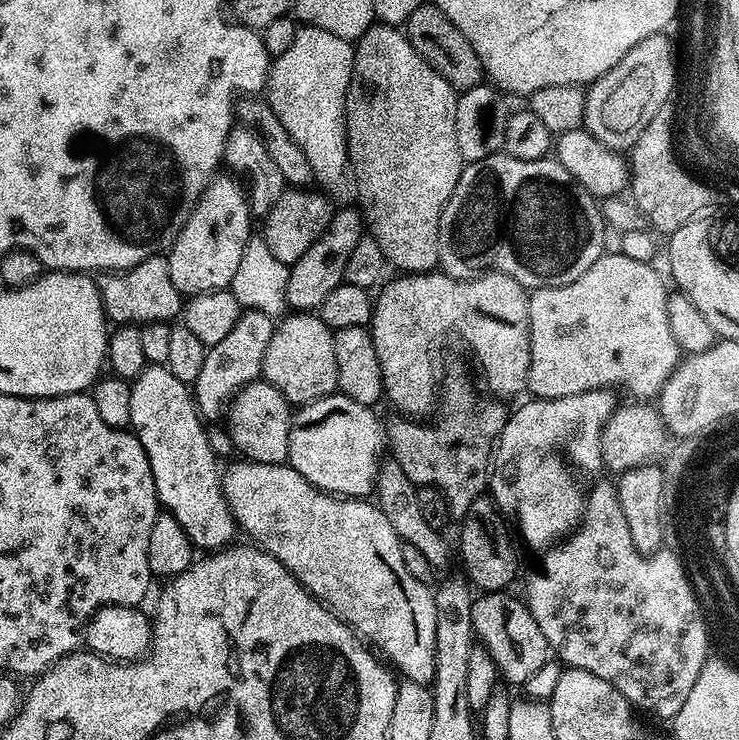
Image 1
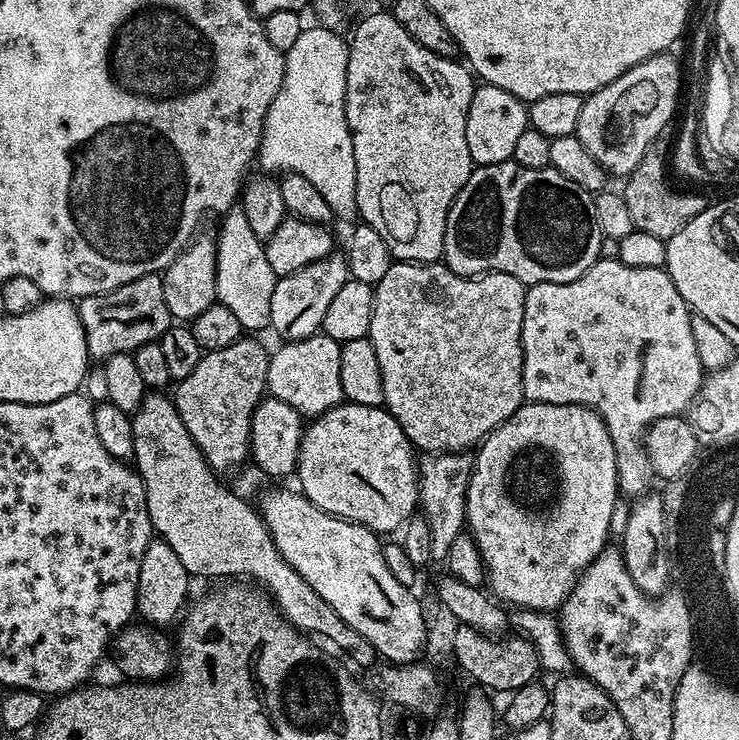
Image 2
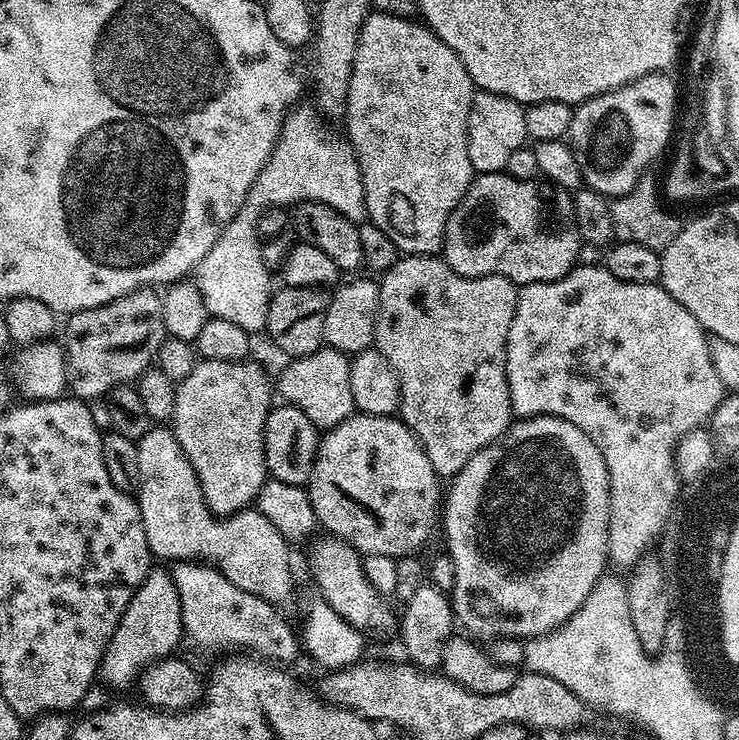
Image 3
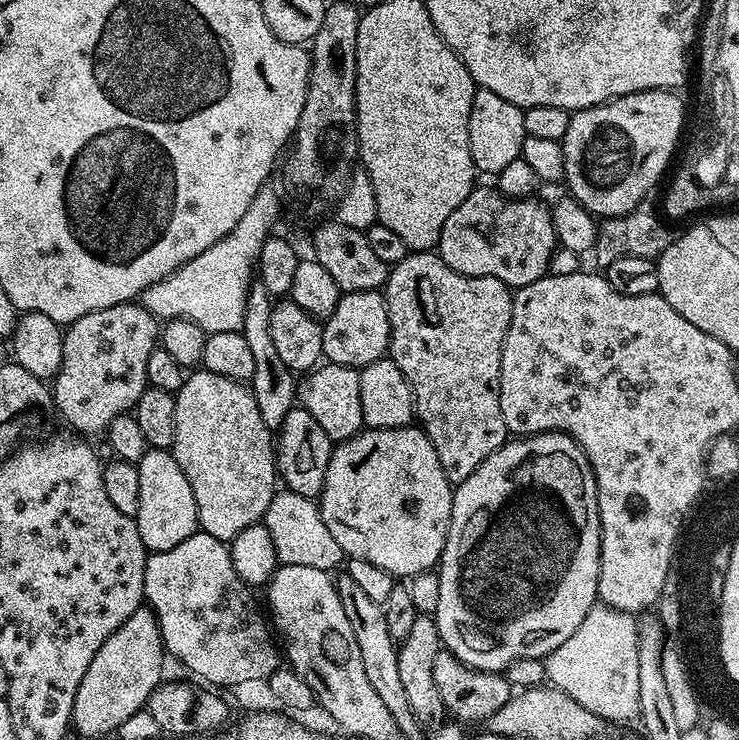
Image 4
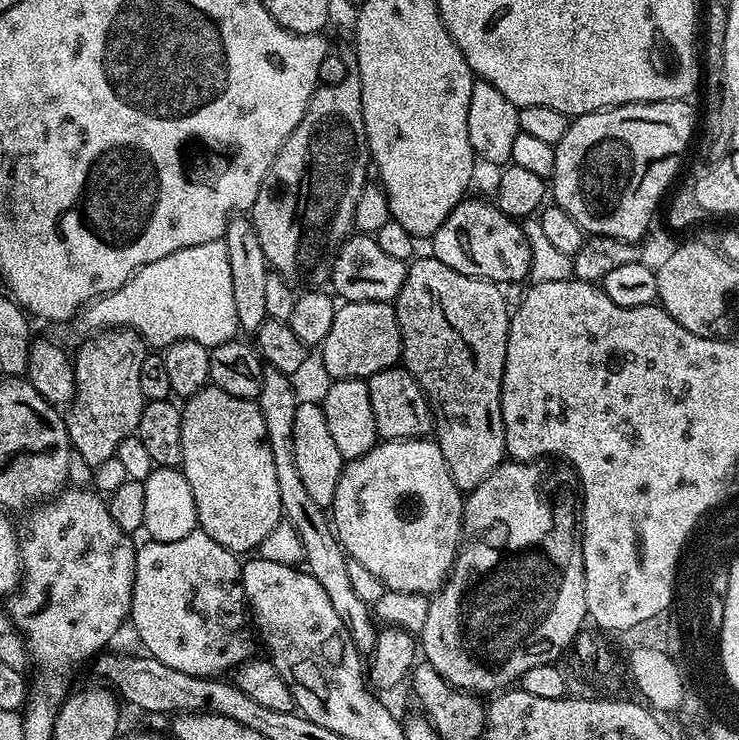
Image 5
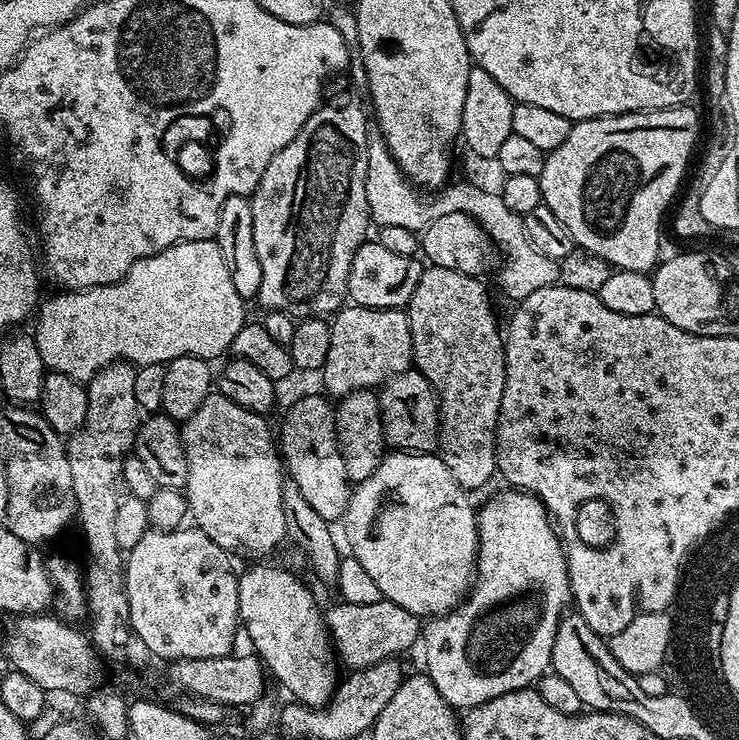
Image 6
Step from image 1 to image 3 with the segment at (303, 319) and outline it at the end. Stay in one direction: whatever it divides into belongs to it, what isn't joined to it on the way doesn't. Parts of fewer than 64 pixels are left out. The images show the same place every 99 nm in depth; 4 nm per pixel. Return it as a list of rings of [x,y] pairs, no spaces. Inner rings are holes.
[[[321,346],[314,350],[314,354],[297,356],[287,361],[288,365],[280,372],[280,384],[278,380],[278,396],[285,404],[293,404],[318,430],[327,430],[338,426],[346,418],[350,418],[355,412],[354,394],[350,391],[350,360],[345,353],[327,346]]]

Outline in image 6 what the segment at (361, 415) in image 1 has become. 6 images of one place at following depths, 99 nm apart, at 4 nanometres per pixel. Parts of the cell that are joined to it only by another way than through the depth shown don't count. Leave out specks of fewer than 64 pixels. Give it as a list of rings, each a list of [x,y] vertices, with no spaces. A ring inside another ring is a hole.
[[[392,450],[385,455],[382,463],[378,466],[378,470],[374,470],[374,474],[370,474],[370,478],[359,481],[352,489],[352,497],[344,511],[342,527],[344,527],[344,536],[348,539],[347,551],[358,562],[362,562],[362,567],[370,573],[370,578],[374,578],[374,582],[378,585],[381,597],[390,602],[394,602],[398,606],[402,606],[402,610],[410,610],[410,614],[421,618],[431,618],[446,614],[452,608],[458,607],[461,600],[468,595],[474,573],[476,571],[476,551],[482,541],[478,538],[478,530],[476,529],[477,509],[472,508],[472,500],[469,493],[454,478],[454,474],[450,472],[446,466],[443,455],[433,454],[432,452],[414,452],[411,450]]]

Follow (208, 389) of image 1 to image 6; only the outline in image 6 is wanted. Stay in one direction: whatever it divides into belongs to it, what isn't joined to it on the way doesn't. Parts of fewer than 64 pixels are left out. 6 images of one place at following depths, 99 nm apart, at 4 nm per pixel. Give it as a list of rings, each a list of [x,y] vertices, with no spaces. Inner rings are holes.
[[[213,394],[198,406],[198,410],[183,425],[184,445],[188,459],[188,483],[186,499],[188,511],[195,527],[201,528],[211,539],[229,554],[245,552],[254,558],[264,558],[283,540],[286,540],[288,527],[283,510],[282,494],[286,479],[286,465],[278,447],[274,428],[267,424],[259,412],[251,412],[230,398]]]

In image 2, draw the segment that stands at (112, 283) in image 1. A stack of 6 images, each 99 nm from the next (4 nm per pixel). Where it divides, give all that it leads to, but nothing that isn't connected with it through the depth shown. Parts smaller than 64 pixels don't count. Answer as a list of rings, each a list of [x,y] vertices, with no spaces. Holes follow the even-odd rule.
[[[159,275],[143,276],[101,296],[85,296],[79,301],[80,321],[86,334],[86,346],[93,361],[131,354],[138,346],[159,341],[174,321],[166,306],[164,282]]]

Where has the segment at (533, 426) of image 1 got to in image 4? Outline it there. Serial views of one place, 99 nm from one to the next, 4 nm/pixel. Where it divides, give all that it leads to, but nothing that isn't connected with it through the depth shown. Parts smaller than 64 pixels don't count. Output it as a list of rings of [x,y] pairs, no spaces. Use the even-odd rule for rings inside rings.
[[[539,432],[533,436],[509,439],[490,458],[486,458],[461,484],[455,485],[452,493],[452,513],[450,530],[446,534],[446,546],[440,555],[438,571],[438,602],[434,619],[438,626],[441,645],[454,658],[466,666],[483,672],[503,673],[519,659],[544,660],[552,651],[557,650],[566,638],[570,638],[586,614],[598,603],[598,570],[600,569],[600,515],[596,497],[596,479],[592,464],[586,458],[582,446],[574,442],[564,432]]]

